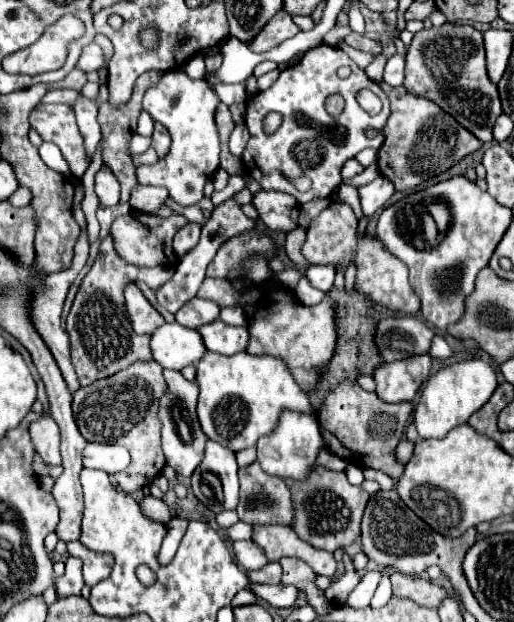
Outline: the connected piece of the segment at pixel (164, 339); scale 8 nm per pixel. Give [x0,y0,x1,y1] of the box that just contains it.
[151,322,207,370]

